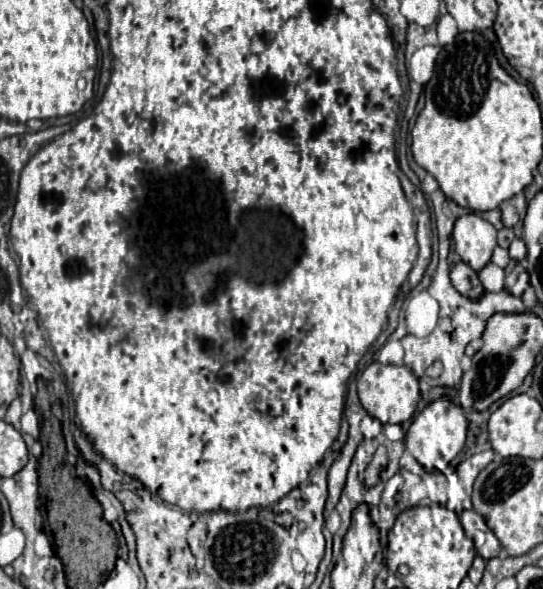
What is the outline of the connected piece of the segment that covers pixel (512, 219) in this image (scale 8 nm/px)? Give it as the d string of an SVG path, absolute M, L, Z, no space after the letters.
M517 194L511 200L507 200L501 206L501 214L503 214L505 228L513 228L525 216L525 212L527 212L527 200L525 200L523 194Z

